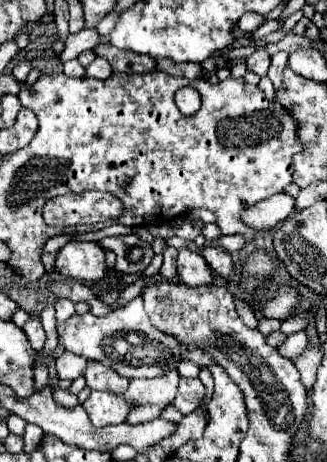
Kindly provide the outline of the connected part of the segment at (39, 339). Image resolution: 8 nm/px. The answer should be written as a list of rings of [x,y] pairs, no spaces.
[[[30,315],[28,323],[22,327],[22,331],[28,335],[28,339],[30,339],[30,343],[32,343],[32,347],[34,347],[36,351],[40,351],[40,349],[44,347],[46,333],[44,333],[44,329],[42,329],[42,323],[40,323],[40,319],[34,319],[34,317]]]

